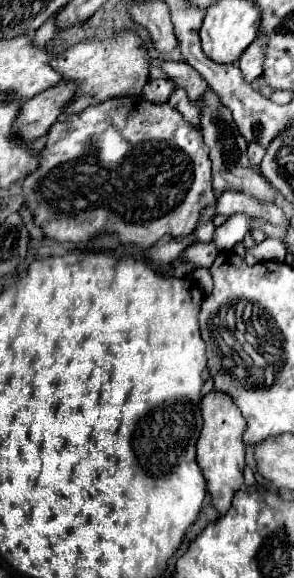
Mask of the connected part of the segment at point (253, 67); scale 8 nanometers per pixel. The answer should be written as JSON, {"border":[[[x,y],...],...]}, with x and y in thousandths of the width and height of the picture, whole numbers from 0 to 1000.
{"border":[[[874,61],[874,67],[813,99],[813,119],[827,123],[827,133],[833,133],[840,144],[854,144],[861,137],[874,137],[895,126],[901,74],[915,74],[915,64],[908,61]]]}

